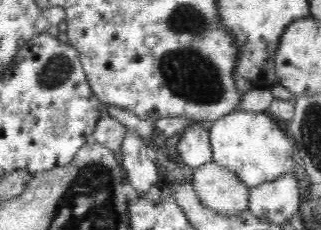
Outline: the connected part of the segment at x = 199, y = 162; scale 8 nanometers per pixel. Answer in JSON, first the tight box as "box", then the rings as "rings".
{"box":[177,122,213,169],"rings":[[[199,122],[191,123],[177,144],[183,164],[195,169],[213,162],[210,132]]]}

